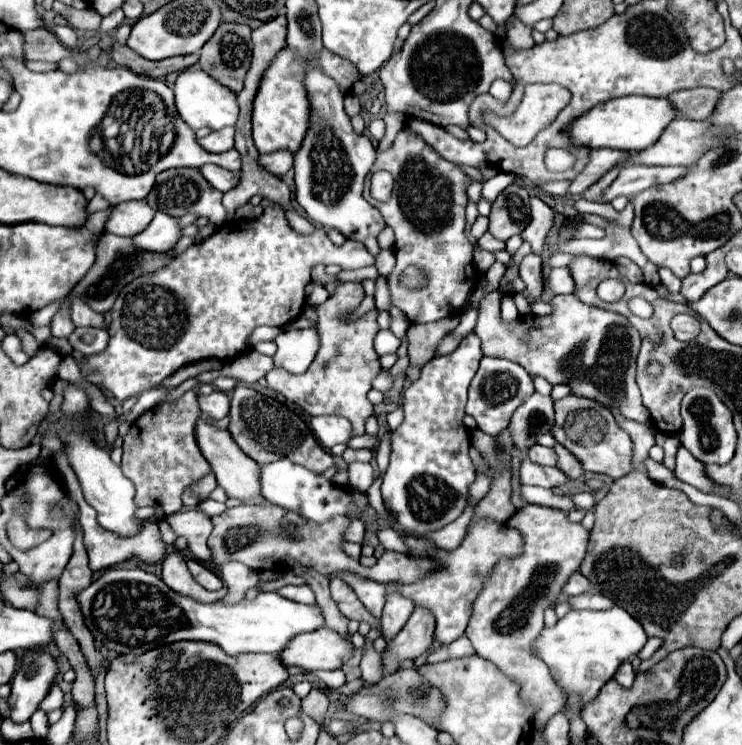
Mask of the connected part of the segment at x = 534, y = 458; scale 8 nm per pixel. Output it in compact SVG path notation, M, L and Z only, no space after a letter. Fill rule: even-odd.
M534 445L528 449L528 459L532 463L538 465L556 465L556 453L550 447L542 447L542 445Z

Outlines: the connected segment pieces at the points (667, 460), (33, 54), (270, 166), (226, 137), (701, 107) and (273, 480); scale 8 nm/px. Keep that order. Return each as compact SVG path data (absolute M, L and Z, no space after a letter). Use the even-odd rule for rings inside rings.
M656 433L656 445L660 445L664 449L664 465L670 471L674 471L674 457L676 457L676 451L680 447L680 439L676 435Z
M44 27L22 33L24 33L24 57L28 61L58 63L60 59L70 55L70 51L56 39L56 35Z
M276 151L276 153L268 153L268 155L260 155L258 165L272 175L284 175L292 167L292 159L294 159L292 153Z
M224 127L220 131L214 131L214 133L198 139L198 143L208 153L224 153L234 147L234 127Z
M700 87L700 89L676 91L676 93L668 95L668 101L682 117L692 119L692 121L704 121L706 115L712 113L712 107L716 105L718 97L720 97L720 93L716 93L714 89Z
M278 459L272 463L260 465L258 479L260 479L260 493L266 501L276 503L276 505L290 509L290 511L300 511L300 515L304 515L306 519L312 519L316 523L324 523L332 515L346 515L354 509L348 491L334 487L322 475L316 475L316 473L312 473L312 471L292 463L288 459Z

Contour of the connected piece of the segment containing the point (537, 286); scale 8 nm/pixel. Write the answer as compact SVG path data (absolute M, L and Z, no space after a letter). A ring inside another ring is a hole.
M526 255L520 263L520 279L526 283L528 297L538 299L544 291L544 277L542 277L542 257Z

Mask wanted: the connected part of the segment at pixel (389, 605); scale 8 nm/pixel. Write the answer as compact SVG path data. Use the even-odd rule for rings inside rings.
M386 583L386 605L382 611L382 633L386 639L392 639L408 621L408 617L412 615L414 603L412 599L404 597L400 593L400 587L396 587L398 583Z

